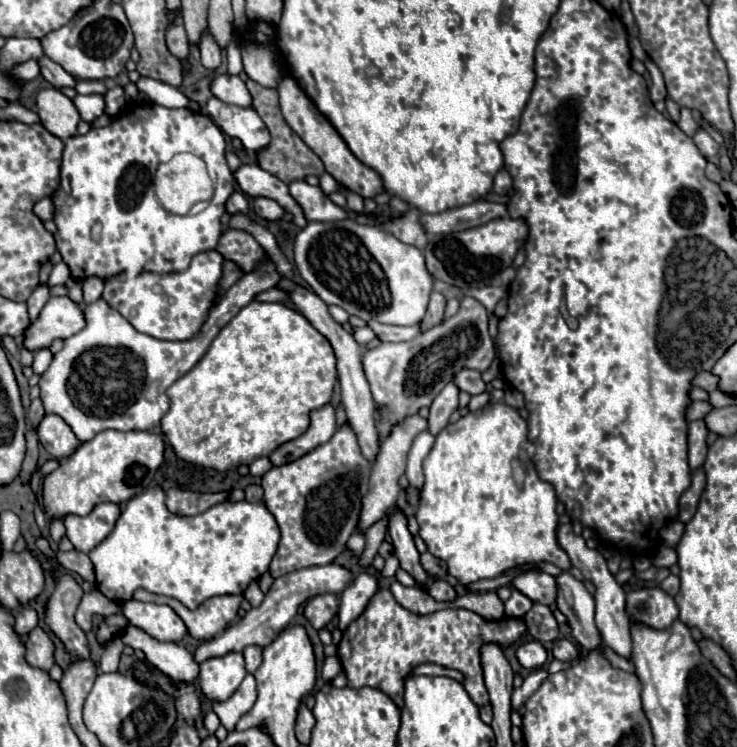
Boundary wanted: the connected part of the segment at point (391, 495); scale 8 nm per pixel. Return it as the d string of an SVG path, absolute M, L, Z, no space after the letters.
M410 416L408 420L396 424L396 428L392 430L392 434L386 440L380 440L380 456L376 456L376 464L372 468L370 474L370 484L368 484L368 494L362 498L362 512L358 518L358 532L366 532L374 522L382 520L388 514L388 508L392 508L392 504L396 504L396 498L400 494L400 486L398 486L398 478L404 474L406 468L406 456L408 450L412 446L412 440L416 434L424 432L428 428L428 422L422 416Z

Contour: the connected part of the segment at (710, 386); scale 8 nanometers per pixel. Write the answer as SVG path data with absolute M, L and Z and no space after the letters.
M700 372L700 374L694 378L692 384L694 384L694 386L700 386L700 388L704 388L704 390L708 390L708 392L714 392L714 390L718 388L718 376L712 374L712 372Z

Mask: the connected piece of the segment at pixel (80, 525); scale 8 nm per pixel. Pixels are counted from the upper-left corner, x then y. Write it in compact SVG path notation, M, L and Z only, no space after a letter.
M114 502L96 504L94 510L86 516L68 514L64 516L66 536L76 550L90 552L112 532L118 516L120 516L120 506Z

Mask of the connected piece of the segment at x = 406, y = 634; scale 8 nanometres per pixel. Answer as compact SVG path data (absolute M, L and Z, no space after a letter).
M382 588L370 598L366 606L366 620L362 612L362 616L344 630L344 636L338 644L338 658L352 688L370 686L382 690L400 708L404 706L404 678L418 664L432 662L458 670L464 674L462 686L470 694L472 702L482 708L488 704L488 692L482 676L480 648L486 642L506 648L518 642L524 634L526 624L522 618L504 616L500 620L486 620L466 608L444 608L426 616L418 616L404 610L394 600L392 592Z

